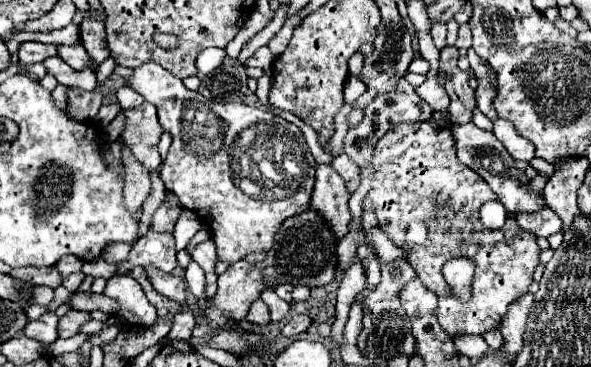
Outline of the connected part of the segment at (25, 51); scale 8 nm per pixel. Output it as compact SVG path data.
M21 43L19 47L19 67L29 67L39 61L45 61L47 57L57 55L57 45L45 45L45 43Z

